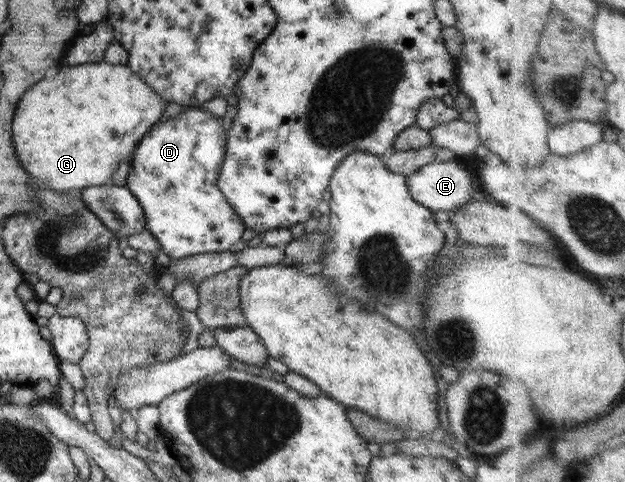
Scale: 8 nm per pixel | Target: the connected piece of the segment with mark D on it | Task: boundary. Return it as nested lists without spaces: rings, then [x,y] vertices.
[[[186,107],[182,113],[160,121],[140,138],[131,156],[131,170],[126,176],[126,188],[143,207],[147,230],[172,259],[184,259],[203,253],[229,251],[237,244],[246,226],[241,217],[227,203],[217,186],[217,179],[225,150],[226,131],[221,118],[200,107]]]

